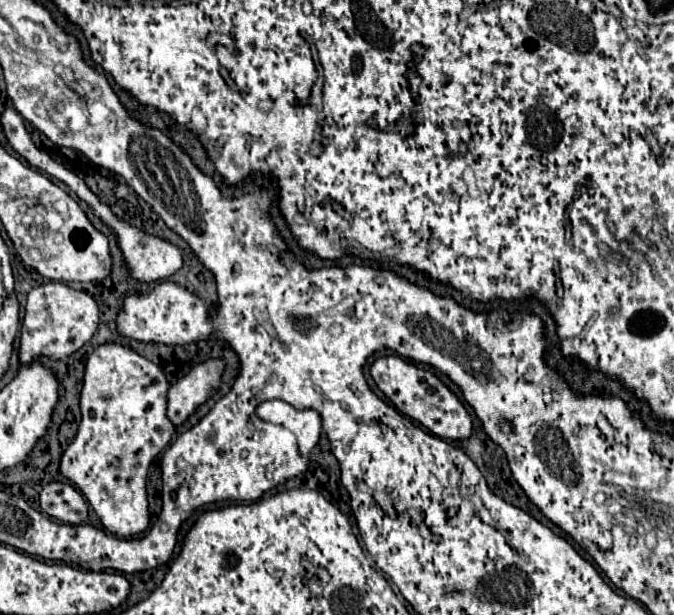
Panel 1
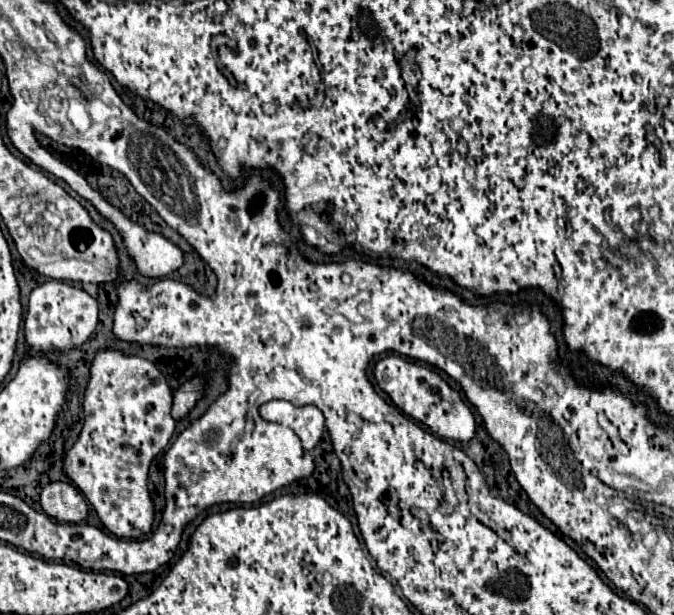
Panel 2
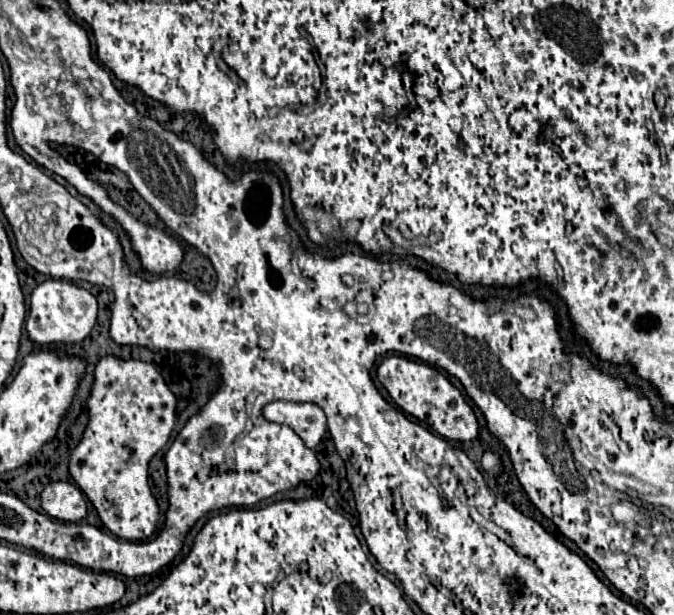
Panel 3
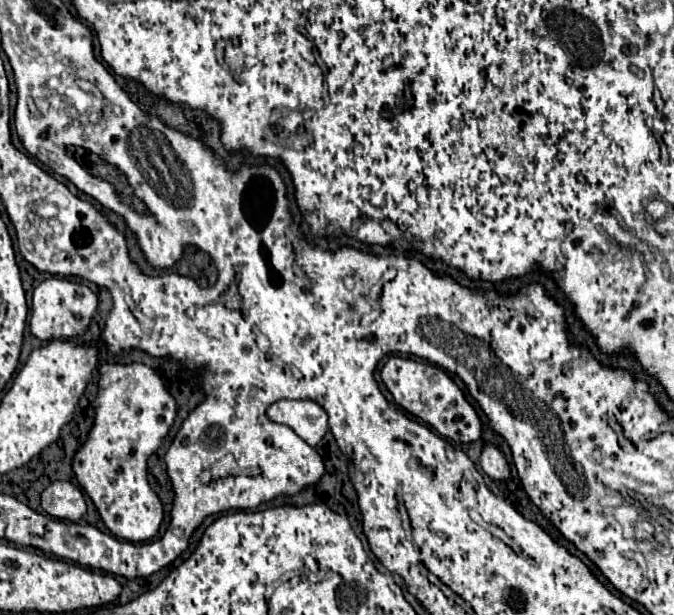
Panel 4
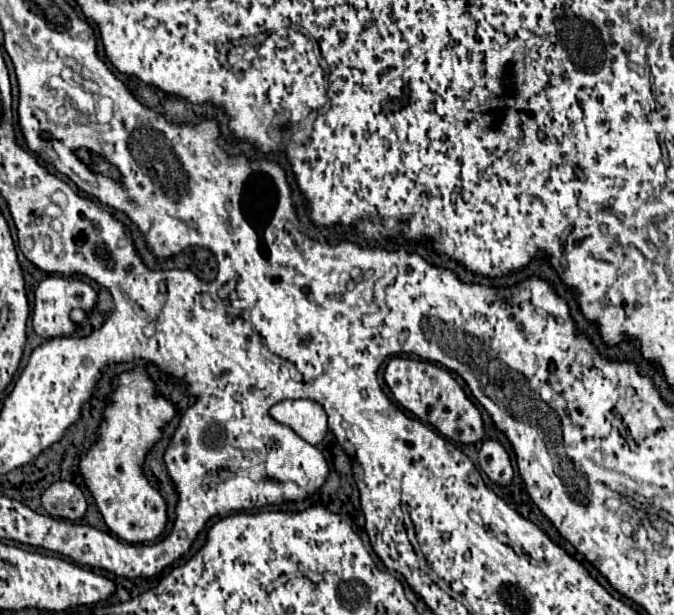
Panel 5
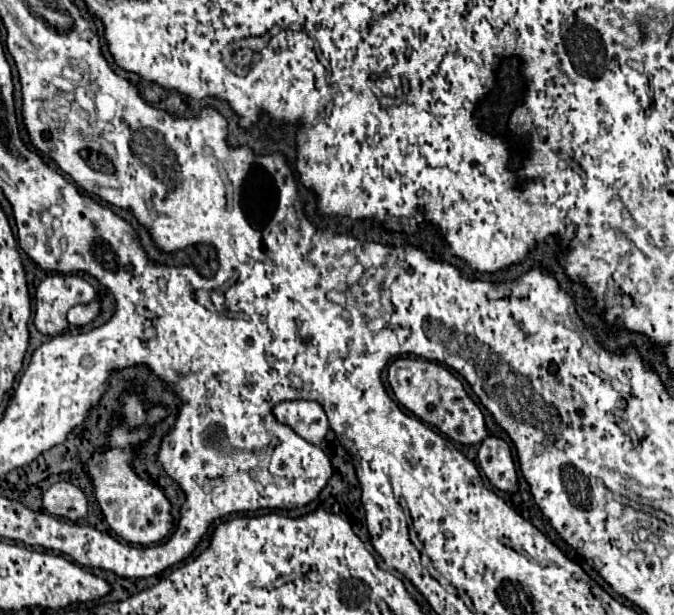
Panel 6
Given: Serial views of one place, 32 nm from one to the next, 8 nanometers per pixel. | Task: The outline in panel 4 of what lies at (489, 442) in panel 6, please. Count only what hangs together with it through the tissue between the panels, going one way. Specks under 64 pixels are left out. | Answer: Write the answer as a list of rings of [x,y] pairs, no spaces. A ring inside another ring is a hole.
[[[494,444],[484,446],[484,452],[480,456],[480,466],[494,480],[504,480],[510,474],[504,454]]]

